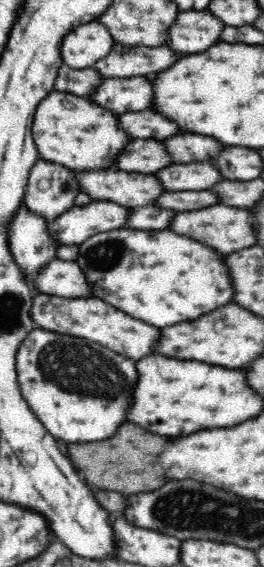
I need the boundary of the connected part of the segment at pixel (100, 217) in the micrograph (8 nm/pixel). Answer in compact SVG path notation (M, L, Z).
M93 201L53 219L49 223L49 235L61 245L81 245L93 235L125 229L129 213L129 207L111 201Z

